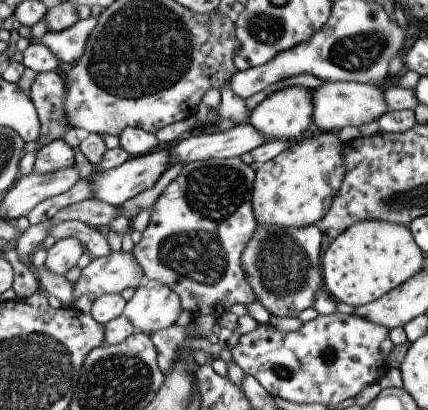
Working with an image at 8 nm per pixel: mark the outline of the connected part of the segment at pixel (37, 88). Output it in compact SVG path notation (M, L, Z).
M53 71L36 74L28 91L40 125L34 154L50 141L61 140L67 131L63 107L65 96L64 83L57 74Z

